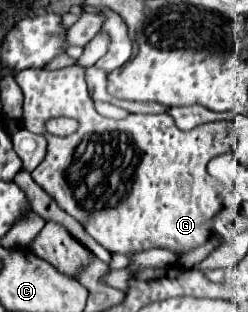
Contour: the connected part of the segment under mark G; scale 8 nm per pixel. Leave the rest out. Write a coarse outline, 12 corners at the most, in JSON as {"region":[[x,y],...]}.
{"region":[[86,68],[22,70],[36,182],[108,252],[206,244],[228,122],[110,120]]}

